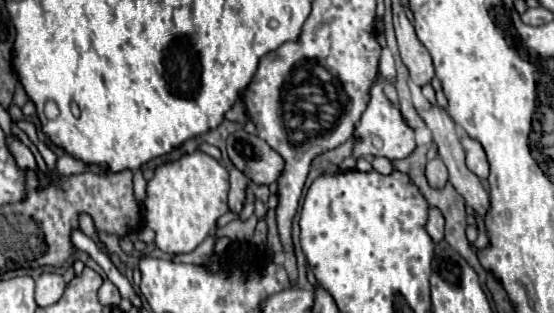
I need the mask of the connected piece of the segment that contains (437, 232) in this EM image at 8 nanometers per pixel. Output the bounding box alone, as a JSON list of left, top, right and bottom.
[426,207,444,241]

